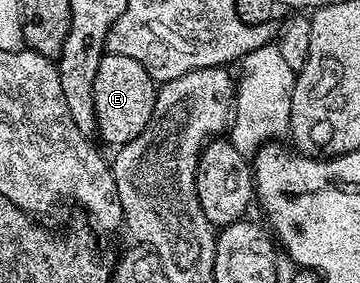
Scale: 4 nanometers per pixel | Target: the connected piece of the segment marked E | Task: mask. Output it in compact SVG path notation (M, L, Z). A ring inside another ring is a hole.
M105 52L98 65L98 75L94 75L94 115L96 116L96 133L106 144L119 147L130 143L150 123L154 115L156 90L158 82L153 79L130 55L118 55Z

